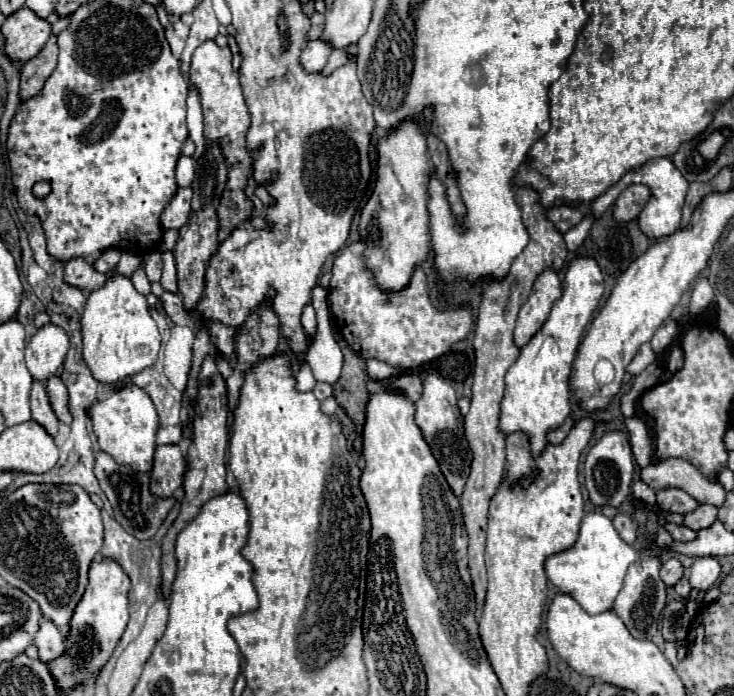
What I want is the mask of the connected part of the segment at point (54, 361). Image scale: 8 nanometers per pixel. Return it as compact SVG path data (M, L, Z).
M56 324L42 326L28 342L26 348L26 366L34 380L46 382L50 376L58 374L66 352L68 352L68 334Z

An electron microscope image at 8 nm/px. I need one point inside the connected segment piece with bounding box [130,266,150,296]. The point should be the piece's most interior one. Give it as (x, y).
(139, 278)

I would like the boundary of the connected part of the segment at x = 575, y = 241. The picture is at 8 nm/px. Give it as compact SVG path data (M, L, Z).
M588 212L584 218L582 218L582 222L580 224L576 224L574 228L570 228L570 232L566 232L564 234L564 240L566 240L566 246L568 246L568 250L576 250L580 244L582 244L582 240L586 238L586 234L588 234L588 230L590 230L590 226L594 224L594 214L592 212Z

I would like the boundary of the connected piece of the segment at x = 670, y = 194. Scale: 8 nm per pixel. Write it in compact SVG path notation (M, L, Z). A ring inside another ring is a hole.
M654 158L648 160L644 166L628 172L622 180L622 184L614 184L616 186L624 186L624 182L640 182L646 184L650 188L650 208L656 208L656 216L648 216L648 232L644 232L650 238L662 238L668 236L672 232L678 230L680 226L680 218L682 218L682 208L684 208L684 198L688 192L688 180L678 172L678 168L674 168L670 158Z

